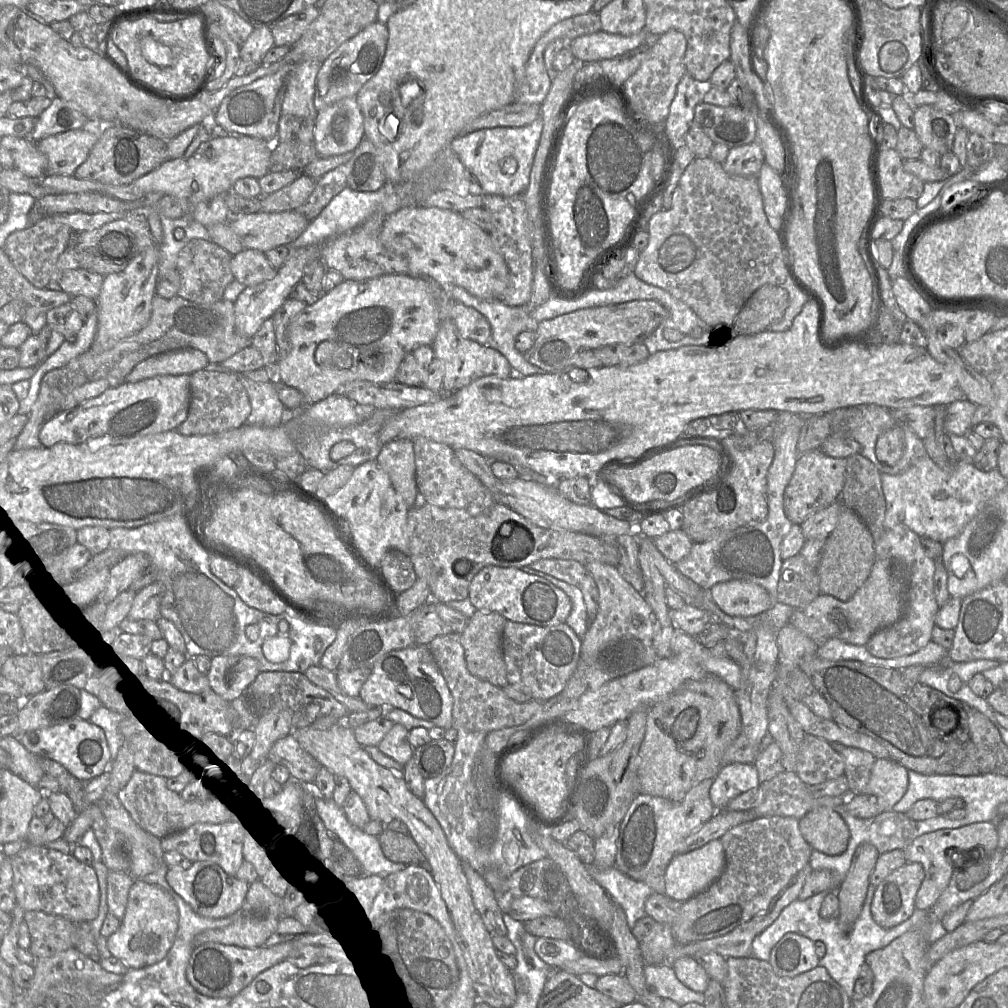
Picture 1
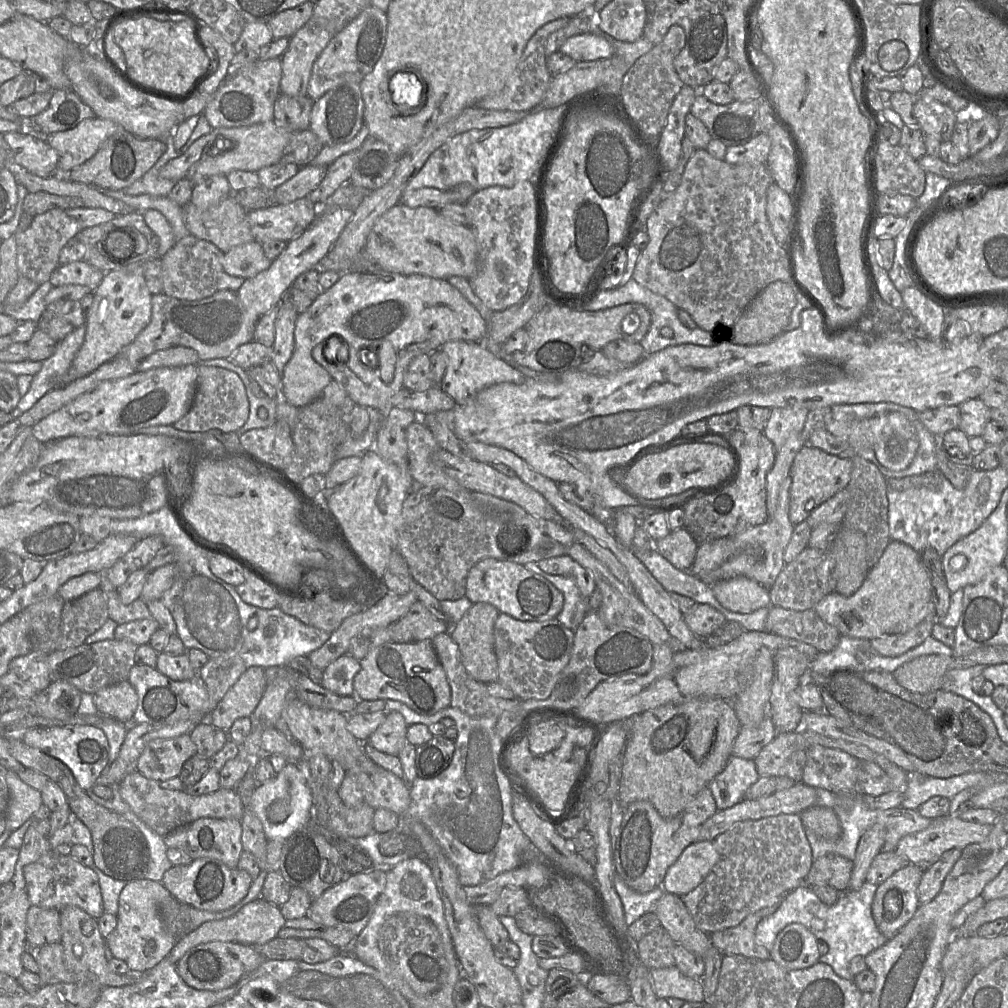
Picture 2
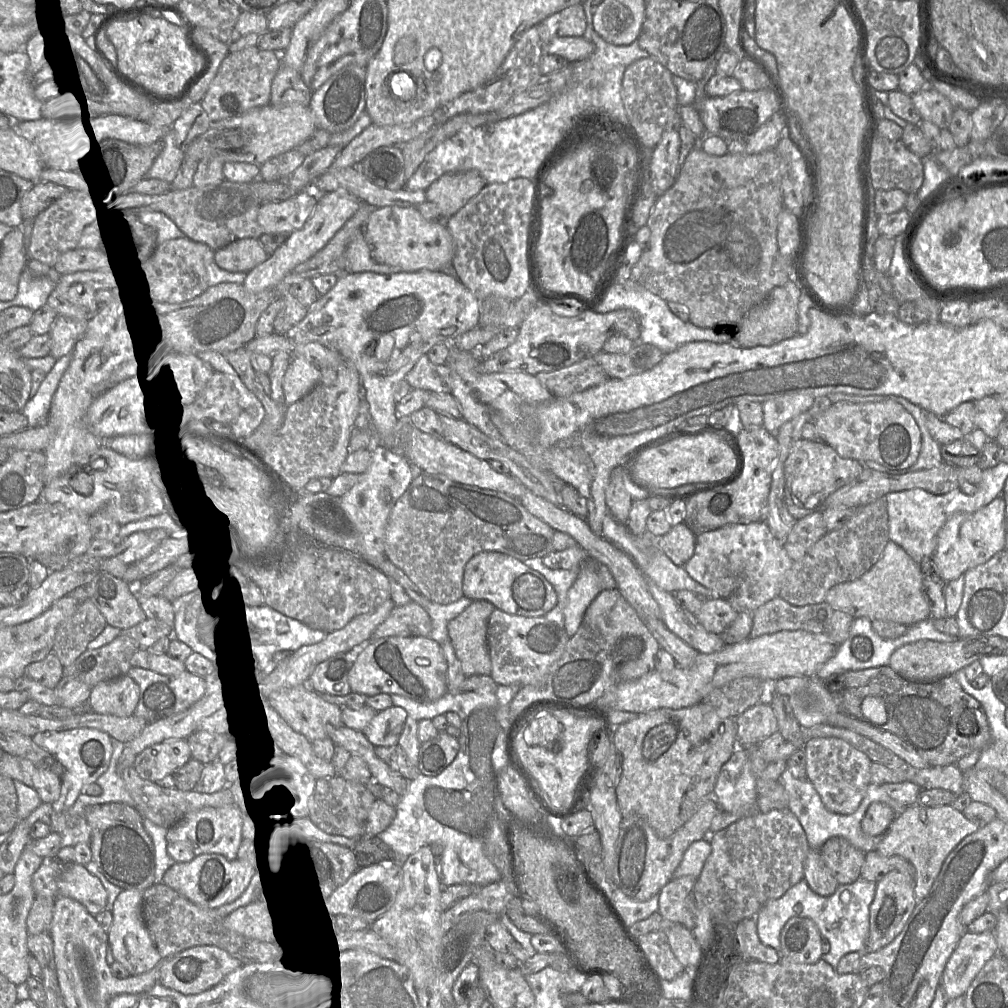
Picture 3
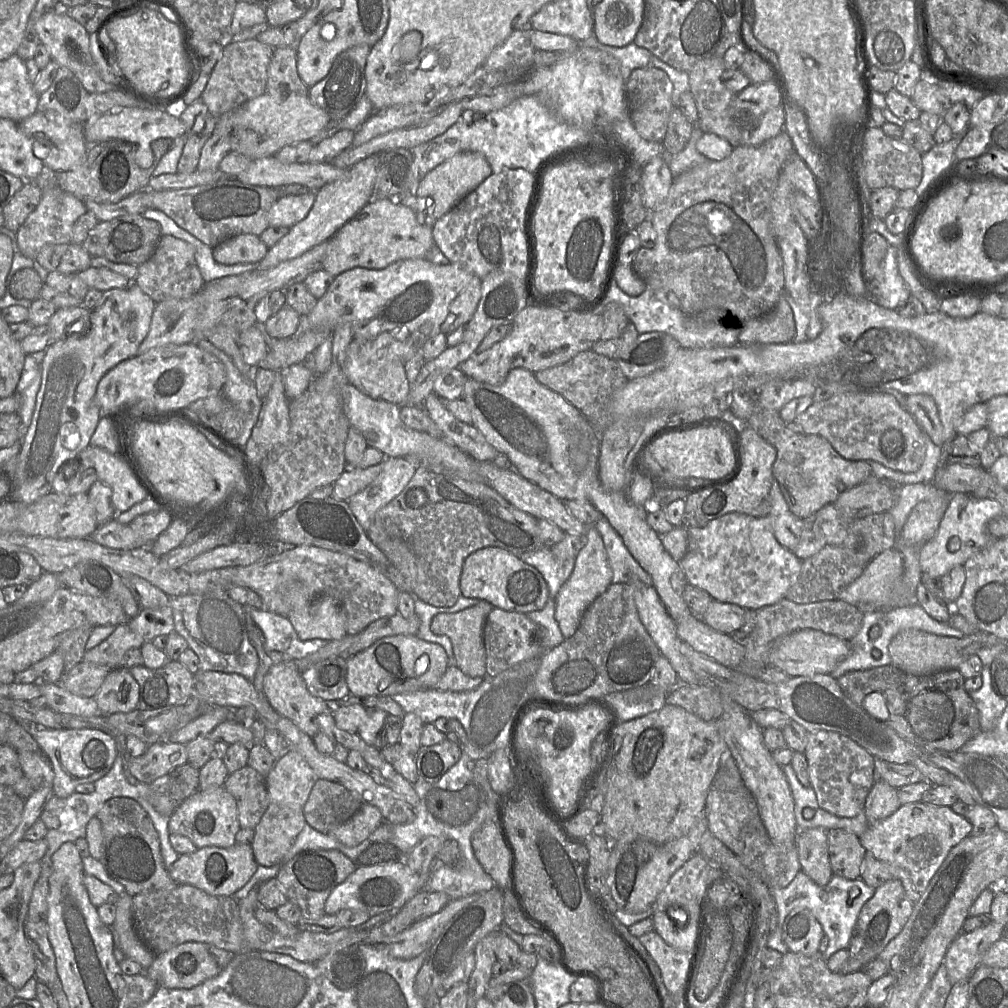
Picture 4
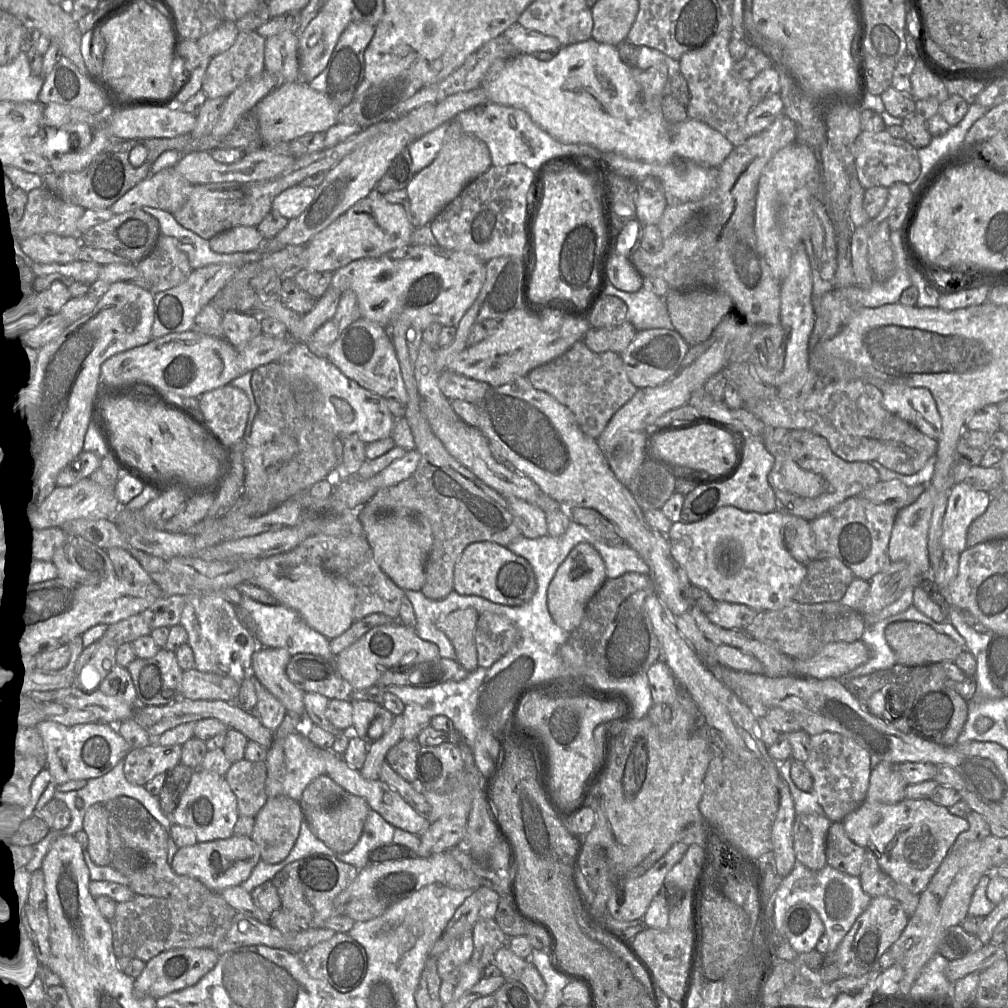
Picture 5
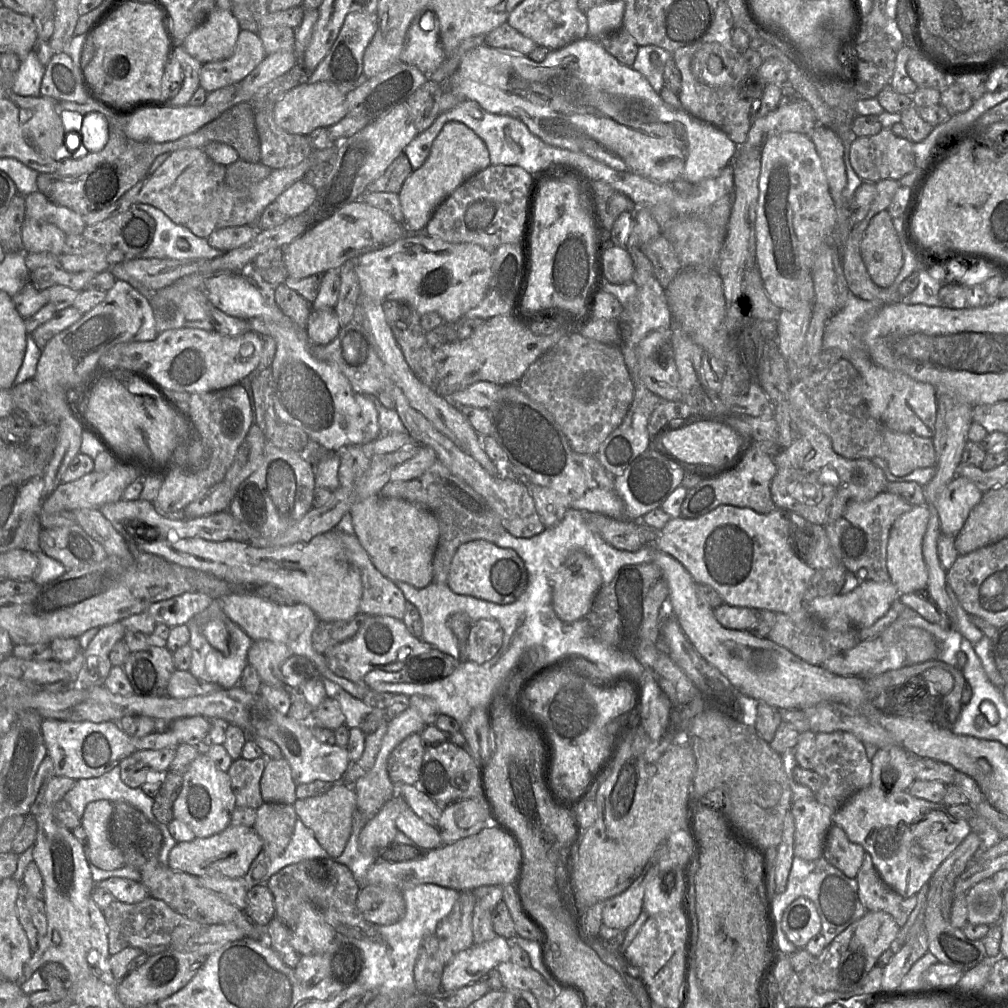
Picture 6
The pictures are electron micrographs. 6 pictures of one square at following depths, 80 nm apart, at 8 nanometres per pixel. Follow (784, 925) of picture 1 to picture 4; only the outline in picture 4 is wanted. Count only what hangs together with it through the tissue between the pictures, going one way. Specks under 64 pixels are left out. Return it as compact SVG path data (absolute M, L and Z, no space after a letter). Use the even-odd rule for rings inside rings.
M801 870L787 887L771 889L777 907L778 921L776 929L767 938L767 947L783 955L789 952L783 940L783 924L793 909L805 907L820 922L824 934L829 939L828 948L823 953L824 959L828 960L837 951L848 948L860 911L874 896L875 891L875 888L868 886L861 878L849 880L835 874L827 885L819 886Z

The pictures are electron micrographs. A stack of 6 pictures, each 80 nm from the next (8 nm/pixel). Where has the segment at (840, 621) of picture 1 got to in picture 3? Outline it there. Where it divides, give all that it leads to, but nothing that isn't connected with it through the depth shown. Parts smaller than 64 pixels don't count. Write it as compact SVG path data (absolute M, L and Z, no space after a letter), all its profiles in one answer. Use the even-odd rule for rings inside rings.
M888 541L881 557L867 573L857 580L831 588L825 602L855 619L866 617L871 621L887 620L909 627L931 617L922 593L922 585L923 574L920 564L902 547Z

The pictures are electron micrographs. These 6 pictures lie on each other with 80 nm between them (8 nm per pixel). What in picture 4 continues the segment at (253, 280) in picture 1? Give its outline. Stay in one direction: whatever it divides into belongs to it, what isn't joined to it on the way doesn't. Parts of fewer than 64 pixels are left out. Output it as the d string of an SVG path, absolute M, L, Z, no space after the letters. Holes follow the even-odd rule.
M240 234L214 247L213 256L217 263L224 265L258 264L268 249L259 236Z

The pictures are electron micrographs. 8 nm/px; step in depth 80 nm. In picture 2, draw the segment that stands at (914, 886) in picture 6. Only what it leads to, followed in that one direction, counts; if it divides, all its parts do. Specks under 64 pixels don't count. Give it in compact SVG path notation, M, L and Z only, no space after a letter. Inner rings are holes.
M947 814L932 820L924 830L903 837L894 850L921 870L921 880L917 889L920 905L930 902L941 891L946 876L955 863L951 863L951 855L962 851L967 845L984 841L991 832L991 825L964 821L956 814Z

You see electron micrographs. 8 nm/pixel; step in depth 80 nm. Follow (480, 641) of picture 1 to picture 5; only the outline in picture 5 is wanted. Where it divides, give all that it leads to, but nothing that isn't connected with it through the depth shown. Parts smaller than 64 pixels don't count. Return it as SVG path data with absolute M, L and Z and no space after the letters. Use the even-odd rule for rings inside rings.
M473 608L456 610L440 617L435 625L449 638L457 662L467 671L474 671L479 665L474 641L474 631L479 613Z

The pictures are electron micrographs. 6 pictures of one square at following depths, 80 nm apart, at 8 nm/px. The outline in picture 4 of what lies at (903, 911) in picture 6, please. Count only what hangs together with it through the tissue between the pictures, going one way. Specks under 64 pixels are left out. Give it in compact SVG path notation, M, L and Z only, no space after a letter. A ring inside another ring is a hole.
M871 852L865 855L860 878L875 889L889 880L900 880L907 898L913 904L916 904L921 896L914 889L909 873L904 868L878 860Z

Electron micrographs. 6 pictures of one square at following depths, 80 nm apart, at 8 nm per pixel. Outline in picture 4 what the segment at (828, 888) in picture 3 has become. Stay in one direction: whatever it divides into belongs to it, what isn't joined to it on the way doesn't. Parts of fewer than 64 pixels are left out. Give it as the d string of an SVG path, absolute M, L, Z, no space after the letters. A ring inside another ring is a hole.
M796 825L795 847L802 871L819 886L825 886L834 875L828 852L828 832L823 828L800 831Z

